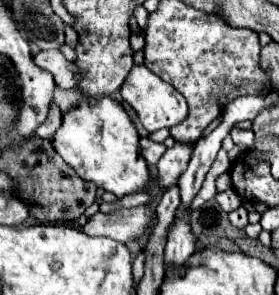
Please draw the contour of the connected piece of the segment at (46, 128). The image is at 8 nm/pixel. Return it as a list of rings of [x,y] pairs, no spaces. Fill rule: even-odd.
[[[52,103],[50,113],[48,113],[48,119],[46,119],[38,129],[36,129],[36,135],[40,135],[42,139],[52,141],[52,135],[58,131],[60,121],[62,121],[62,113],[60,113],[60,109],[56,107],[56,103]]]

